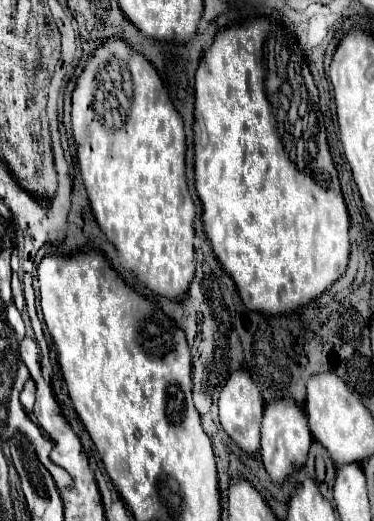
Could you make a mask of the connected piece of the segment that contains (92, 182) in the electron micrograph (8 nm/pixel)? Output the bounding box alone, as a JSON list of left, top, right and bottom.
[73,39,195,299]

